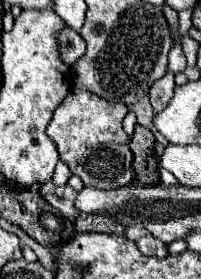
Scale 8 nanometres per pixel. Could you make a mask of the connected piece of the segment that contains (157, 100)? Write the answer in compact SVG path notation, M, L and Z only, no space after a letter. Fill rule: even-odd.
M167 73L165 77L161 77L159 81L153 83L153 87L149 91L149 99L151 99L151 105L153 105L155 113L161 113L167 107L167 103L173 97L173 89L175 89L173 73Z

